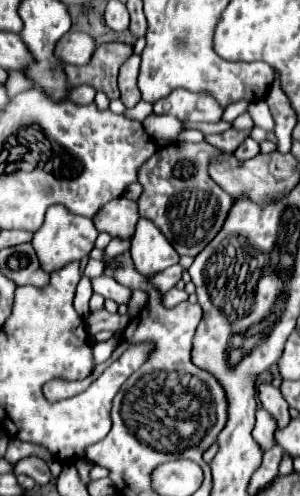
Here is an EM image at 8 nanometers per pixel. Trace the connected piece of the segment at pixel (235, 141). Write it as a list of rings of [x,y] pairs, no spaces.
[[[228,128],[228,130],[222,132],[222,134],[208,134],[208,136],[206,136],[206,142],[212,144],[212,146],[216,146],[216,148],[222,150],[222,152],[234,152],[236,146],[240,146],[240,144],[250,136],[250,132],[252,132],[252,128],[248,128],[248,130]]]

